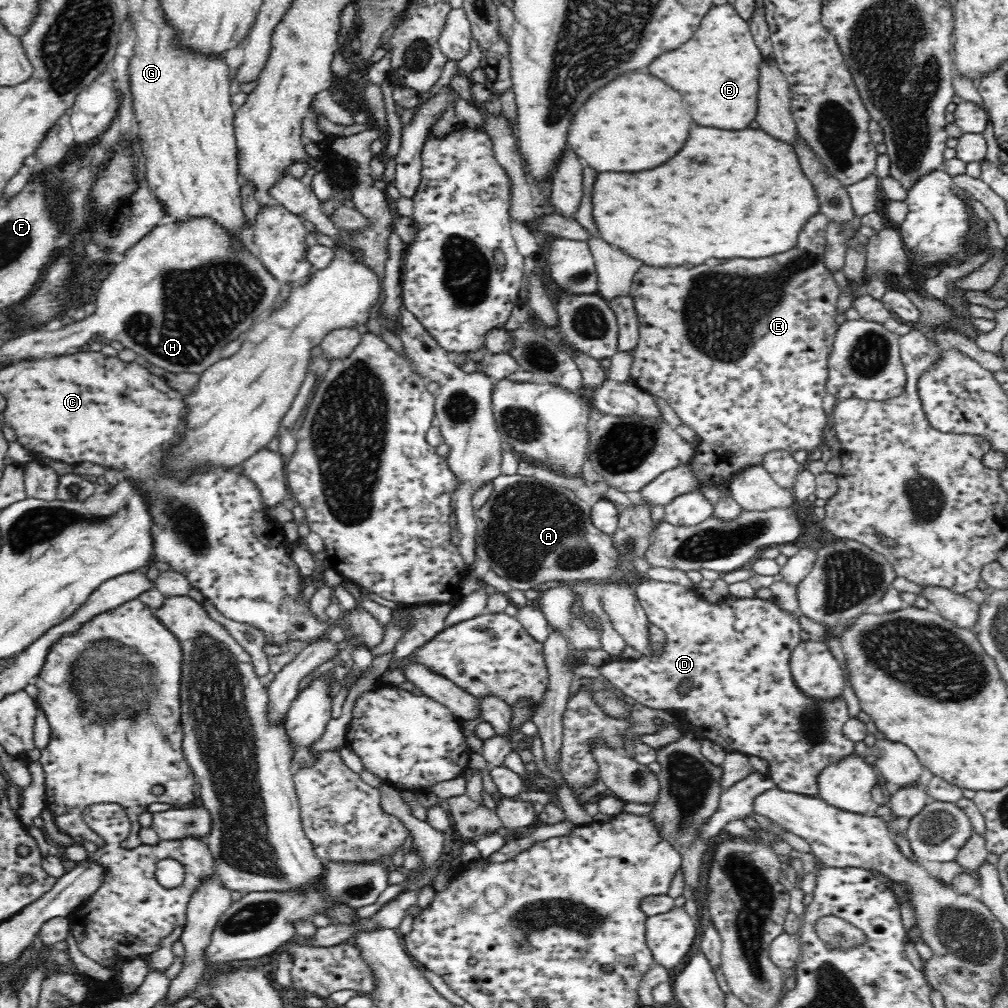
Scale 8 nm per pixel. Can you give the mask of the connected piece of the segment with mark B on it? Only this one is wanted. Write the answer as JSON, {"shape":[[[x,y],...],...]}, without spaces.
{"shape":[[[727,2],[709,8],[696,34],[680,48],[656,56],[648,70],[682,94],[694,122],[712,124],[716,128],[748,128],[756,116],[760,59],[761,52],[749,24],[738,14],[734,4]]]}

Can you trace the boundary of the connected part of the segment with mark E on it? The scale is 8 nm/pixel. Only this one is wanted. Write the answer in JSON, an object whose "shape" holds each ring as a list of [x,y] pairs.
{"shape":[[[820,212],[816,216],[818,218],[812,220],[812,224],[804,228],[804,232],[800,232],[800,242],[796,244],[796,248],[784,254],[768,256],[766,260],[728,260],[726,264],[716,264],[716,266],[698,264],[655,268],[645,265],[642,269],[638,269],[632,278],[630,293],[635,298],[636,311],[639,313],[638,321],[641,326],[637,350],[630,369],[631,382],[662,398],[676,416],[694,430],[698,437],[698,447],[694,454],[694,471],[700,475],[704,485],[730,481],[732,476],[744,467],[761,466],[763,454],[772,449],[794,452],[820,447],[824,429],[831,424],[830,417],[823,409],[823,399],[826,394],[827,358],[834,344],[836,330],[838,330],[836,324],[833,324],[833,317],[836,316],[839,290],[831,268],[824,262],[827,248],[825,230],[828,218]]]}

